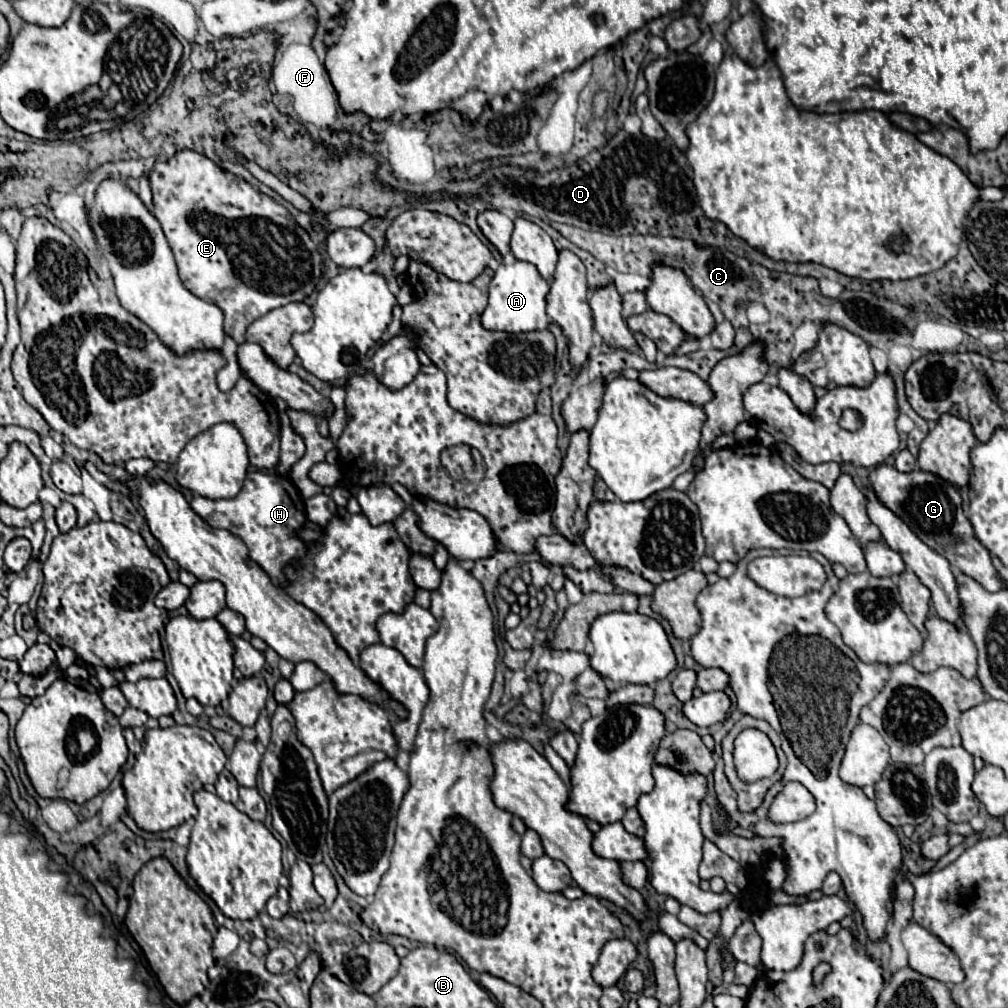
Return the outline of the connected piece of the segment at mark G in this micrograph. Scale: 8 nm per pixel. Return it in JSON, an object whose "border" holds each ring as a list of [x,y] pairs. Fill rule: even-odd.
{"border":[[[883,464],[871,472],[871,488],[887,508],[899,514],[899,518],[903,518],[927,546],[943,554],[951,562],[951,566],[981,582],[989,592],[1005,586],[991,564],[989,550],[975,538],[973,526],[963,512],[963,498],[953,484],[931,472],[899,472],[897,468]]]}

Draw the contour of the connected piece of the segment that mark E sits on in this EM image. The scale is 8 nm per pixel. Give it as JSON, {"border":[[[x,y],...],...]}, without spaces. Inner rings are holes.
{"border":[[[183,148],[183,150],[175,152],[175,156],[169,158],[169,160],[165,160],[165,162],[157,160],[157,162],[153,164],[151,172],[149,172],[149,182],[151,182],[151,194],[153,194],[153,210],[151,210],[151,212],[153,212],[153,216],[161,222],[161,228],[163,228],[163,232],[165,232],[165,236],[167,236],[167,240],[169,240],[169,246],[171,246],[171,250],[173,250],[173,254],[175,254],[175,262],[177,262],[177,266],[179,266],[181,282],[185,284],[185,288],[187,288],[189,292],[193,292],[193,294],[199,296],[201,300],[207,300],[207,302],[217,304],[217,306],[223,310],[223,314],[225,314],[225,332],[227,332],[227,336],[231,336],[237,344],[243,344],[243,342],[245,342],[245,330],[247,330],[247,326],[249,326],[253,320],[257,320],[259,316],[267,314],[267,312],[273,310],[273,308],[285,306],[285,304],[289,304],[289,302],[301,302],[301,300],[305,300],[305,298],[317,288],[317,284],[319,284],[319,280],[321,280],[321,274],[323,274],[321,254],[319,254],[317,246],[313,244],[313,240],[309,238],[309,234],[295,222],[295,218],[291,216],[291,212],[289,212],[285,206],[281,206],[279,202],[275,202],[271,196],[259,192],[255,186],[251,186],[251,184],[245,182],[243,178],[239,178],[239,176],[235,176],[235,174],[231,174],[231,172],[219,168],[219,166],[217,166],[213,160],[209,160],[205,154],[199,154],[199,152],[195,152],[195,150]]]}

